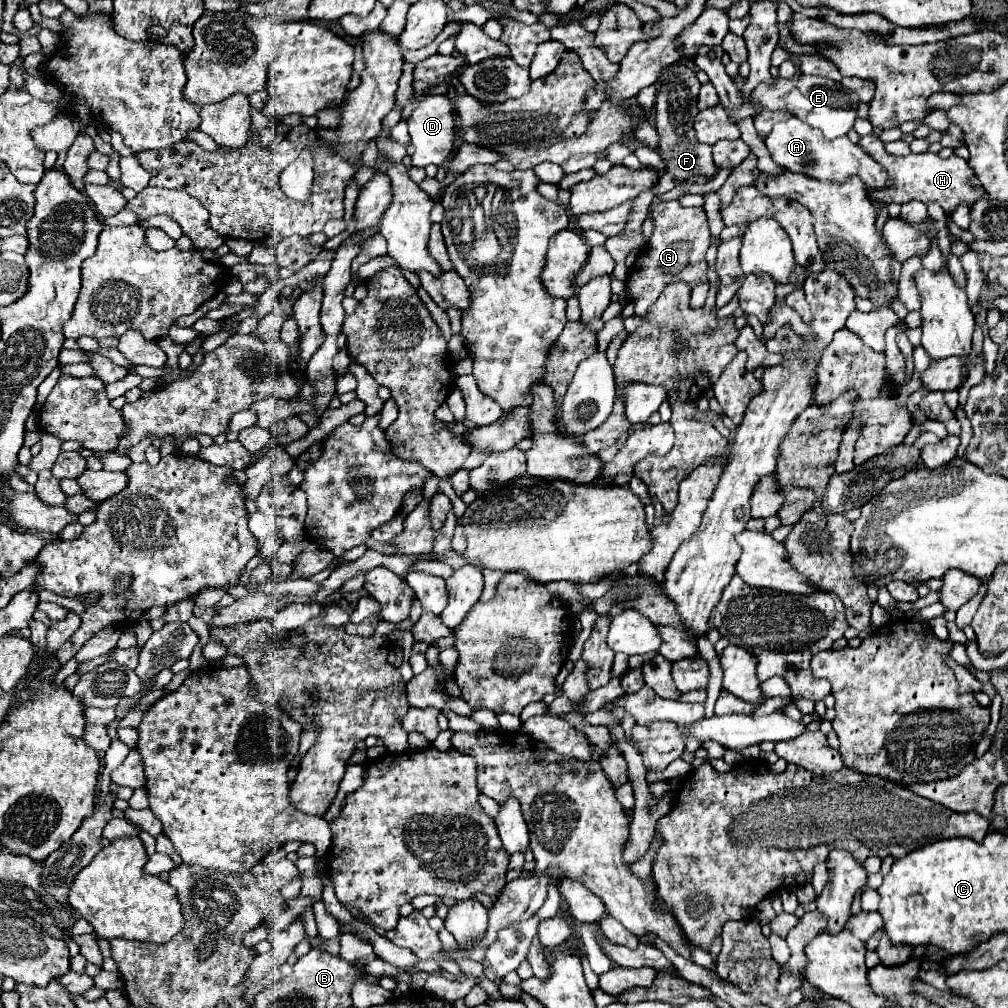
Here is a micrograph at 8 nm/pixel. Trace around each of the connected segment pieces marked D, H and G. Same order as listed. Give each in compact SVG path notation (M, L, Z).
M426 96L422 102L416 104L414 114L408 120L412 144L416 148L412 162L418 168L426 168L428 164L440 166L444 164L454 152L454 138L456 138L456 112L454 104L448 96Z
M864 136L860 138L860 146L888 172L890 176L890 186L886 190L870 192L872 200L876 202L896 202L896 204L906 204L908 200L920 200L924 204L928 202L938 202L946 214L952 214L960 204L966 204L972 208L972 204L980 198L988 198L984 188L980 188L980 182L976 180L976 174L968 166L968 162L956 154L950 158L942 160L938 154L932 152L922 152L922 154L908 154L902 158L890 156L884 150L884 144L876 136Z
M660 202L652 208L652 220L654 220L654 232L644 246L648 250L648 282L638 282L638 274L632 282L632 302L636 306L636 316L644 316L648 308L656 302L662 288L686 272L686 284L696 286L700 282L706 282L706 250L710 248L710 228L706 220L706 212L702 208L684 208L680 202Z

